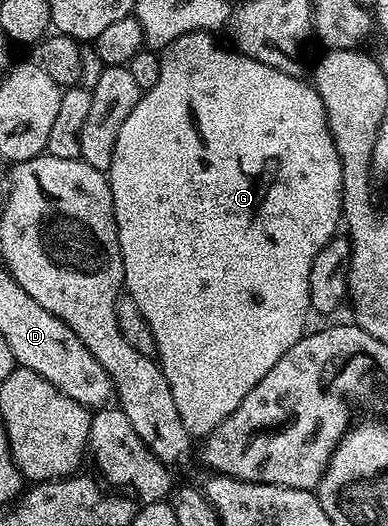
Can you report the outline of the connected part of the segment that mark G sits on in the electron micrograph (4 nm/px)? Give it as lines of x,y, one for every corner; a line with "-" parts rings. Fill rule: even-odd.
190,32
181,38
177,38
172,44
167,45
171,49
169,54
163,52
160,55
161,75
157,77
157,86
146,89
140,95
137,106
133,106
133,114
125,118
125,123
121,125
121,134
117,134
117,146
113,150
113,162
109,169
109,179
111,182
111,193
113,194
113,206
115,207
115,224
119,227
119,245
121,246
121,258
123,259
123,286
126,295
137,302
141,309
141,314
145,314
145,322
149,322
149,330
153,330
153,338
157,338
157,350
159,355
157,363
163,369
165,378
169,382
169,390
173,394
173,402
177,402
177,414
181,414
181,422
185,422
185,430
189,430
192,438
206,438
210,432
225,418
245,402
245,394
273,370
277,358
289,350
308,331
307,316
311,312
311,299
309,298
309,266
313,266
313,258
337,235
341,228
341,217
343,214
343,186
342,186
342,164
341,158
337,154
337,146
333,142
333,134
329,130
329,122
325,114
325,106
321,102
321,94
317,94
314,83
306,79
290,76
281,70
273,70
273,66
265,66
265,62
257,62
248,56
242,56
240,52
219,48
215,41
216,37
209,32

